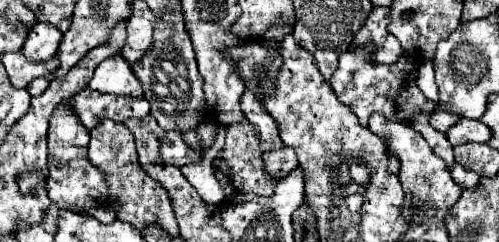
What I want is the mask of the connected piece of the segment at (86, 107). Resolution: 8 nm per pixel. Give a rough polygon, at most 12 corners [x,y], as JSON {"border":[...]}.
{"border":[[90,87],[72,97],[72,109],[90,131],[102,119],[130,117],[130,97]]}

